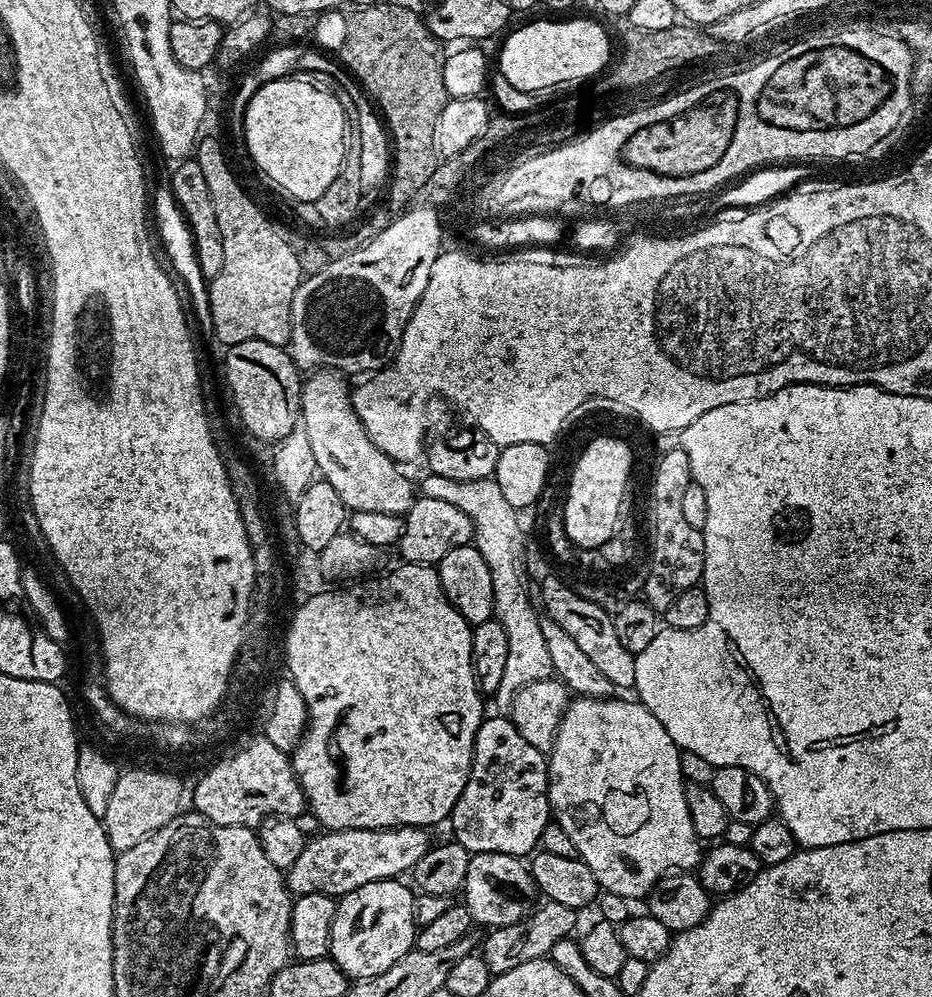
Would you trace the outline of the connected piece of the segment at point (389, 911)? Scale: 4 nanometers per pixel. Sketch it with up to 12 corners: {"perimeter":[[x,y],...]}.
{"perimeter":[[396,878],[339,897],[328,951],[349,981],[413,951],[414,892]]}

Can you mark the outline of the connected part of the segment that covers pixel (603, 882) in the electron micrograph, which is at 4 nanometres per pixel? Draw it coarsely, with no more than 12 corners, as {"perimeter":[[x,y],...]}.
{"perimeter":[[573,699],[548,807],[603,891],[695,869],[681,749],[635,699]]}

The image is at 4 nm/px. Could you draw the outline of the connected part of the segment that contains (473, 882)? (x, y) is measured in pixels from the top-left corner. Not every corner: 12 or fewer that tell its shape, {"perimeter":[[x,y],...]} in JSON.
{"perimeter":[[497,852],[468,857],[462,902],[473,925],[501,928],[533,891],[525,861]]}

